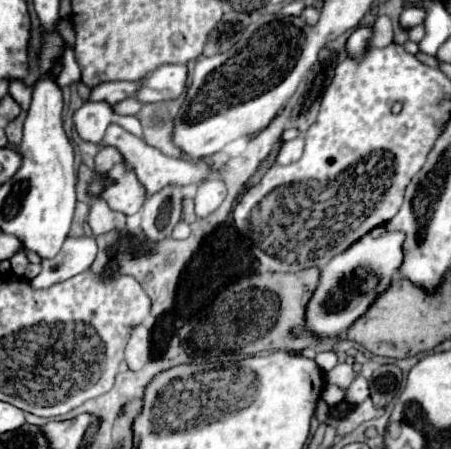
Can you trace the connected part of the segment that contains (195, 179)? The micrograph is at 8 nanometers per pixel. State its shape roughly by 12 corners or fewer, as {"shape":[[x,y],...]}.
{"shape":[[111,124],[113,146],[147,194],[169,184],[201,184],[215,172],[203,160],[169,158]]}

